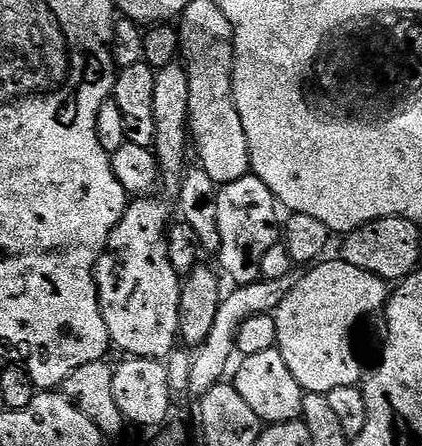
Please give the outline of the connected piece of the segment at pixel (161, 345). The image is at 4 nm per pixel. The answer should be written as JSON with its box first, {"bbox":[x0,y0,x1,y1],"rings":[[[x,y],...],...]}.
{"bbox":[95,194,183,360],"rings":[[[148,194],[142,198],[135,198],[128,203],[127,209],[123,211],[123,217],[121,218],[121,222],[118,224],[115,229],[111,232],[111,237],[109,238],[109,242],[107,243],[106,254],[101,257],[98,264],[95,265],[95,285],[97,286],[97,290],[99,291],[99,305],[101,306],[101,310],[103,311],[103,317],[105,318],[105,326],[109,330],[109,334],[111,335],[111,343],[117,349],[120,348],[121,351],[127,352],[128,357],[138,358],[140,360],[163,360],[164,358],[171,355],[172,352],[176,351],[177,345],[180,343],[179,338],[179,303],[181,302],[181,294],[183,293],[183,289],[181,287],[181,277],[173,270],[173,262],[169,258],[169,250],[167,249],[167,230],[169,225],[172,223],[173,217],[171,217],[171,210],[173,214],[173,208],[166,204],[163,200],[158,200],[158,195]]]}

